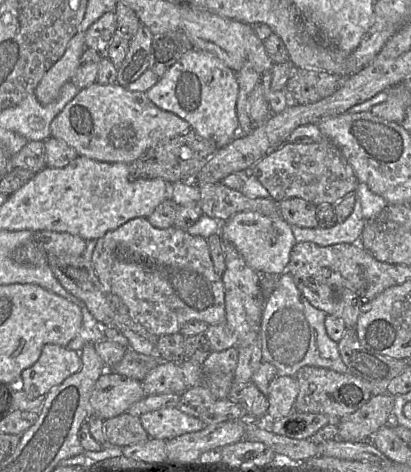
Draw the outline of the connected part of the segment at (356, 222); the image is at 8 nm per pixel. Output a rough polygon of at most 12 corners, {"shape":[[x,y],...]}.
{"shape":[[356,196],[352,213],[332,227],[290,225],[297,243],[359,244],[365,218]]}

